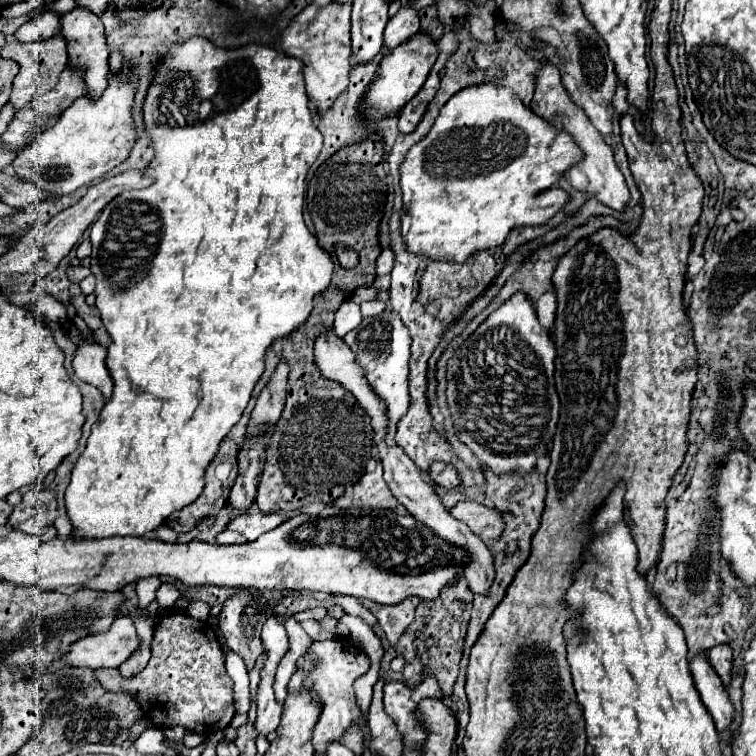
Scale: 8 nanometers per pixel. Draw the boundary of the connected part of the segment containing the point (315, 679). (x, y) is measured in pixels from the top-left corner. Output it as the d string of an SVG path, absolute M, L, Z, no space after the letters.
M334 637L334 639L326 639L326 641L314 641L308 649L310 659L314 661L312 671L296 671L288 683L288 693L296 695L302 693L306 689L304 681L312 679L312 685L306 689L320 705L320 717L316 721L316 725L312 727L312 745L316 751L326 749L326 741L338 741L340 735L344 733L344 729L352 723L356 723L356 701L354 701L354 679L360 677L364 671L368 671L370 667L370 659L364 651L360 651L360 647L356 647L354 643L350 643L348 639L342 637Z

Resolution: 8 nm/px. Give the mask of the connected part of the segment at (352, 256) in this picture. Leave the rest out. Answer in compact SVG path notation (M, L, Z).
M334 245L334 251L338 255L338 261L344 265L344 267L354 267L358 263L358 255L356 251L344 247L344 245Z

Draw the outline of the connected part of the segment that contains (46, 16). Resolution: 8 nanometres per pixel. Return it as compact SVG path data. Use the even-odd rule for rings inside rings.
M42 11L34 15L28 23L24 23L14 37L18 41L40 41L48 39L50 35L56 35L60 31L60 13L56 11Z

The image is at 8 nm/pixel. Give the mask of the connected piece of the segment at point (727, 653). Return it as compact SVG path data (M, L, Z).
M726 643L712 647L708 651L708 661L712 663L714 671L720 675L722 683L728 685L730 683L730 671L732 671L732 647Z

